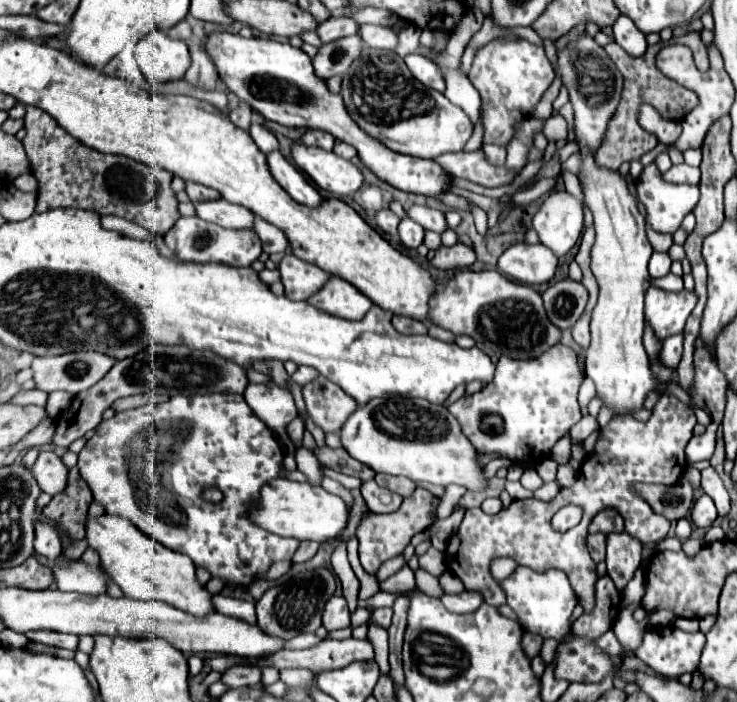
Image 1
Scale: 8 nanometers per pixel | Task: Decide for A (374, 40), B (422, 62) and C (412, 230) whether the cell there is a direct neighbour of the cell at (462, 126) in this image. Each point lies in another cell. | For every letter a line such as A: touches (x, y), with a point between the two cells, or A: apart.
A: touches (380, 48)
B: touches (419, 80)
C: apart

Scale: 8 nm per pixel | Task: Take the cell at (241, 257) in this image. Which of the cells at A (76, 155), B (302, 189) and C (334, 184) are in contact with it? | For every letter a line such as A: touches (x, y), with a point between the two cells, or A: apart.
A: touches (171, 227)
B: apart
C: apart

